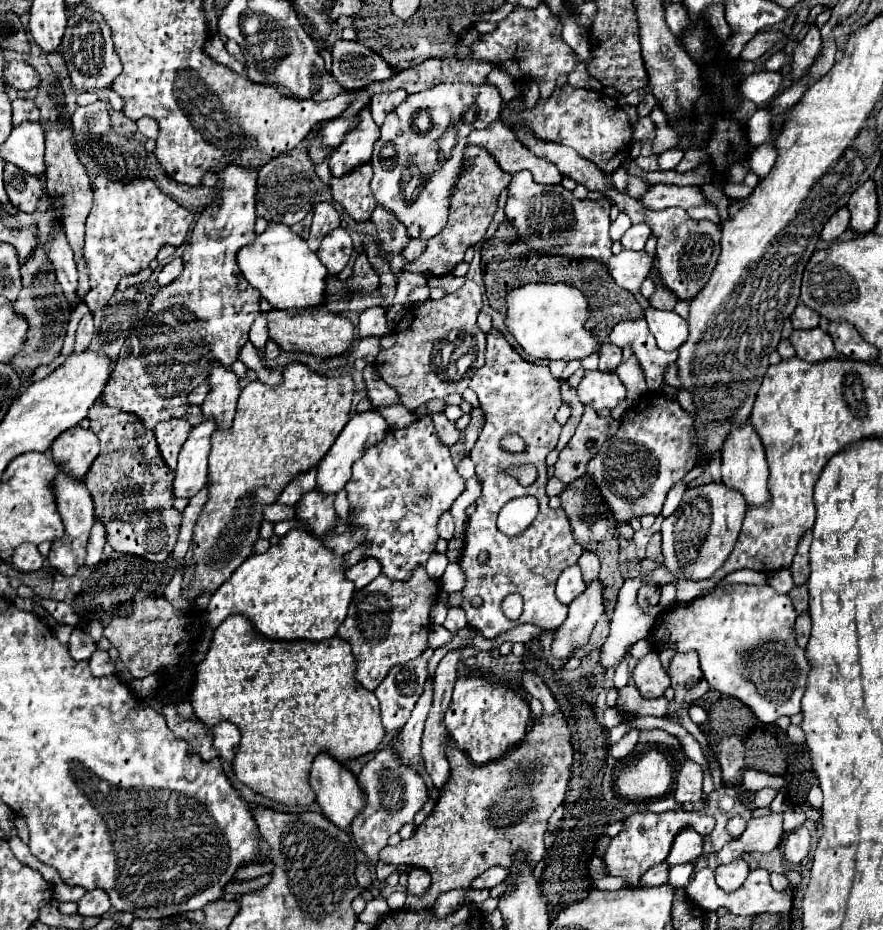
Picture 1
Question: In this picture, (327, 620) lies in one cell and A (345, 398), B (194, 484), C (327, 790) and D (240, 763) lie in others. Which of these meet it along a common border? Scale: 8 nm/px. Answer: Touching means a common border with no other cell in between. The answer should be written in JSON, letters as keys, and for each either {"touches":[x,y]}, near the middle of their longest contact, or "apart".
{"A":{"touches":[232,573]},"B":"apart","C":"apart","D":{"touches":[269,638]}}

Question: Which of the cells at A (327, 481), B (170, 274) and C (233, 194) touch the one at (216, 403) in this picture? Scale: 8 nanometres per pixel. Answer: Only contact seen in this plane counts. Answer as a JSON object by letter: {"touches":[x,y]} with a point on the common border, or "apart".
{"A":"apart","B":"apart","C":{"touches":[220,366]}}

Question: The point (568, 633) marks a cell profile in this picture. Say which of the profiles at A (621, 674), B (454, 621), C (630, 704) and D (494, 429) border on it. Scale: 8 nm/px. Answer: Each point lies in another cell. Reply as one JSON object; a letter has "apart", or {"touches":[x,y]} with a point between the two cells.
{"A":"apart","B":"apart","C":"apart","D":{"touches":[564,619]}}

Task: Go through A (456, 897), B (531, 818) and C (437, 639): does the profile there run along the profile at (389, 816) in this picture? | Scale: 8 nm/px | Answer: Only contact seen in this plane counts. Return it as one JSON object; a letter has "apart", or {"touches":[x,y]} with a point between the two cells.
{"A":"apart","B":{"touches":[380,851]},"C":"apart"}

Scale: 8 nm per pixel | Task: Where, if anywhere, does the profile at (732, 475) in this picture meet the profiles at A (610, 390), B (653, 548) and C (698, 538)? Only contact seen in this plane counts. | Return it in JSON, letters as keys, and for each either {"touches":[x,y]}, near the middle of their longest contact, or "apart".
{"A":"apart","B":"apart","C":{"touches":[736,490]}}

